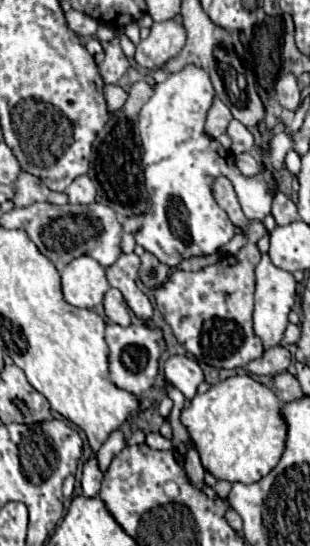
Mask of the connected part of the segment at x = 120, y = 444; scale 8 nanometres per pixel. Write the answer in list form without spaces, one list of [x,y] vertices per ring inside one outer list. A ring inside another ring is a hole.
[[[114,430],[108,440],[102,444],[102,448],[98,450],[98,462],[100,462],[100,470],[106,472],[106,468],[110,466],[112,458],[126,446],[126,438],[122,434],[122,430]]]

